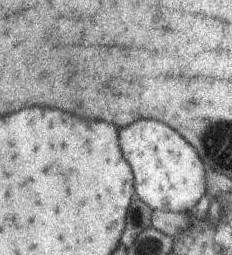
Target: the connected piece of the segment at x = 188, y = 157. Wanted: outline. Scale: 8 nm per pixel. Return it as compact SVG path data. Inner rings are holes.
M139 119L119 131L123 158L131 167L134 197L152 211L191 213L206 194L205 167L195 149L173 129L153 119Z

